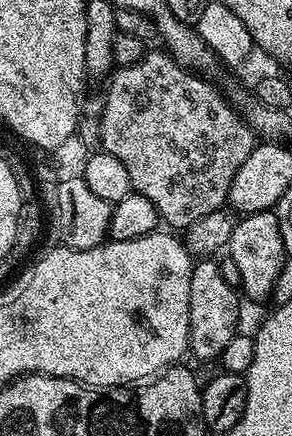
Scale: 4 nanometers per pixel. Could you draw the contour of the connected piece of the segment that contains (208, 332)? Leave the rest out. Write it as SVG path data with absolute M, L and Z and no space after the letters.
M213 257L195 261L192 268L192 289L188 291L190 305L190 348L189 353L195 354L200 361L209 358L221 359L224 348L228 348L228 340L239 333L238 298L240 294L235 287L224 280L221 265Z

